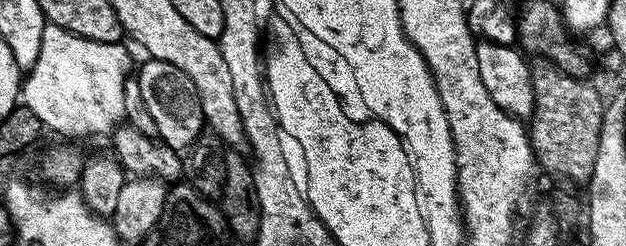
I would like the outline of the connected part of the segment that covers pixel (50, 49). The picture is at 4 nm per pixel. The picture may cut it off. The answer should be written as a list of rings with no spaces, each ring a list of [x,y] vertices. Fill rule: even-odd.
[[[45,23],[38,61],[22,84],[23,105],[36,113],[45,129],[64,134],[68,138],[111,133],[125,119],[125,82],[129,75],[130,56],[124,47],[123,43],[94,42]]]

